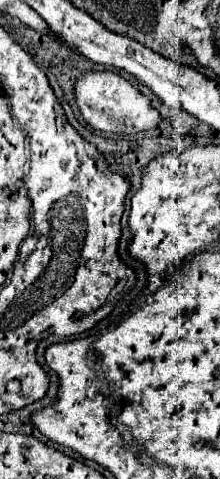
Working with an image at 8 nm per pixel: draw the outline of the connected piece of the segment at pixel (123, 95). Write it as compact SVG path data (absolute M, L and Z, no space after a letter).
M108 70L82 72L74 84L74 96L82 118L94 130L104 130L114 134L136 134L150 130L160 122L160 114L156 108L152 108L150 100L142 96L138 88L134 88L118 72L108 72Z

